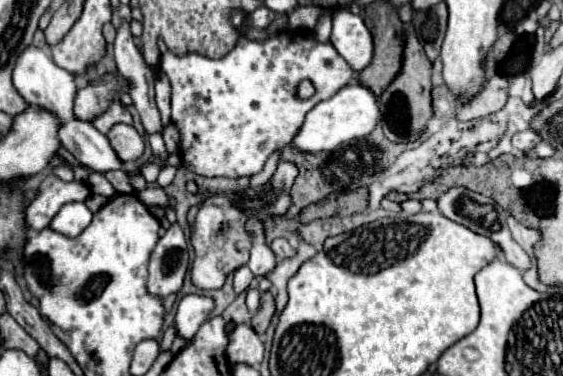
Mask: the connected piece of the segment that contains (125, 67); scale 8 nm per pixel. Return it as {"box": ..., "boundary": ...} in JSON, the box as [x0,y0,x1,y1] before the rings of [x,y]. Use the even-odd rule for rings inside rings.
{"box":[114,24,162,134],"boundary":[[[122,24],[122,28],[116,34],[114,42],[114,54],[116,54],[116,64],[118,72],[122,78],[126,78],[128,92],[132,96],[132,102],[142,118],[144,130],[148,134],[152,132],[162,132],[160,124],[160,112],[154,102],[154,80],[156,74],[154,70],[144,62],[140,48],[132,40],[134,36],[130,34],[130,26]]]}

